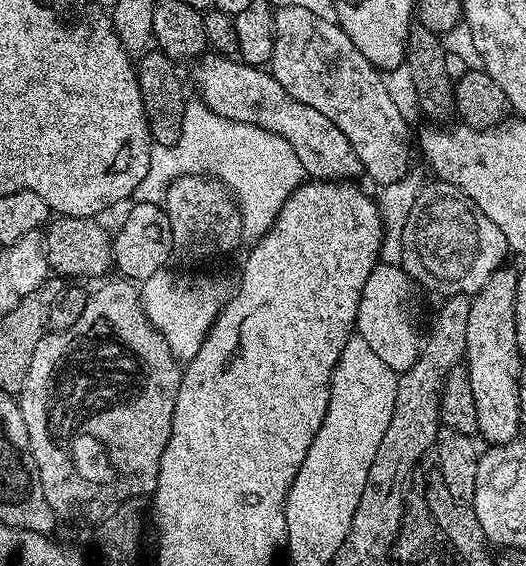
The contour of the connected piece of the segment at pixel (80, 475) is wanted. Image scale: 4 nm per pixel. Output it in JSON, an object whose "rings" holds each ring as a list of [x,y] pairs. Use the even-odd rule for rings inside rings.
{"rings":[[[130,280],[118,281],[107,282],[104,286],[97,287],[95,291],[93,289],[90,291],[85,304],[85,312],[81,312],[81,317],[77,319],[77,324],[73,324],[73,328],[44,333],[37,348],[33,348],[25,384],[17,395],[19,411],[25,420],[25,428],[29,436],[31,461],[41,480],[41,492],[45,492],[45,500],[49,500],[49,508],[53,508],[55,517],[60,523],[97,524],[106,514],[126,504],[129,499],[154,495],[161,456],[165,452],[165,444],[169,444],[169,436],[173,428],[173,408],[183,379],[181,363],[169,352],[169,346],[165,344],[165,340],[151,327],[151,322],[143,311],[143,299],[136,283]]]}

